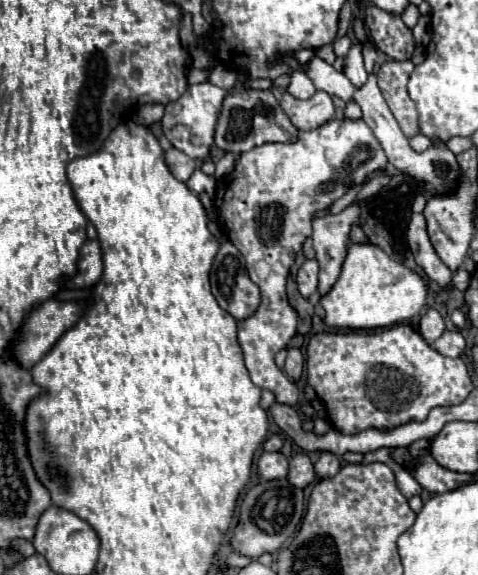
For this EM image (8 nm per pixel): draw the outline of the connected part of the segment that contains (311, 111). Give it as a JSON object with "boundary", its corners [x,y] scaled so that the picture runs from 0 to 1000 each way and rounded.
{"boundary":[[[663,158],[651,172],[630,176],[609,162],[592,162],[588,186],[609,207],[609,214],[630,228],[651,228],[680,217],[697,203],[697,176],[684,162]]]}

